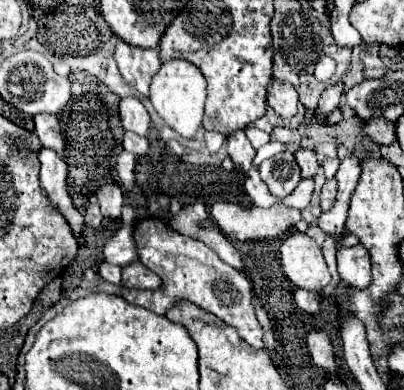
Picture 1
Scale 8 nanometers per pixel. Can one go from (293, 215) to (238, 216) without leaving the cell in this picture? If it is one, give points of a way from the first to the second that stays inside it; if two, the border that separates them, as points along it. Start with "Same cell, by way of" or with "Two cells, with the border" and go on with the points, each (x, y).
Same cell, by way of (266, 222)

